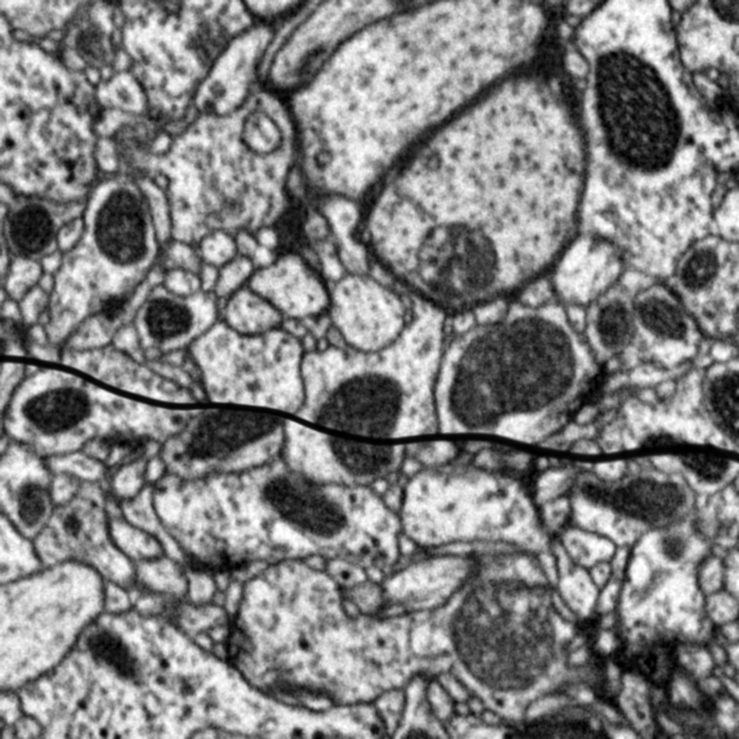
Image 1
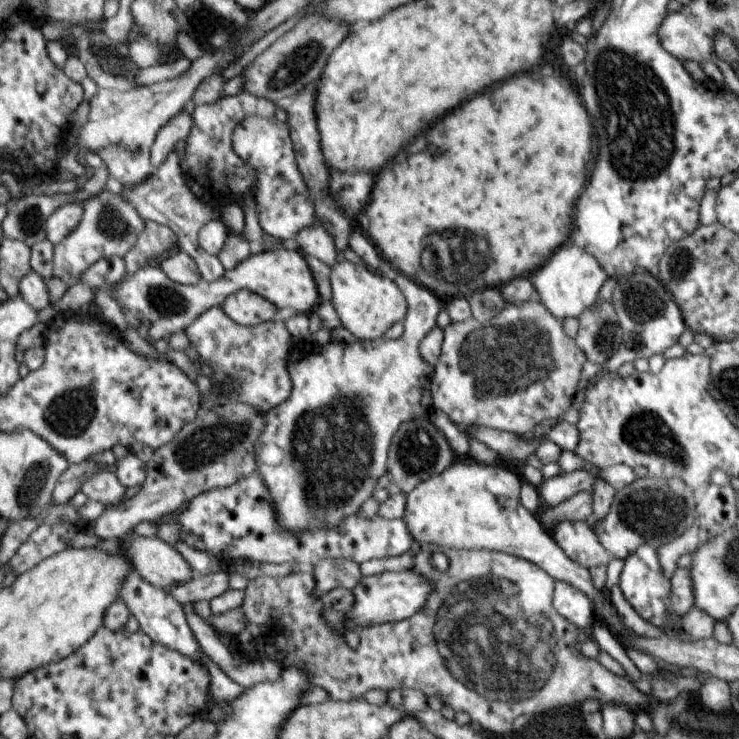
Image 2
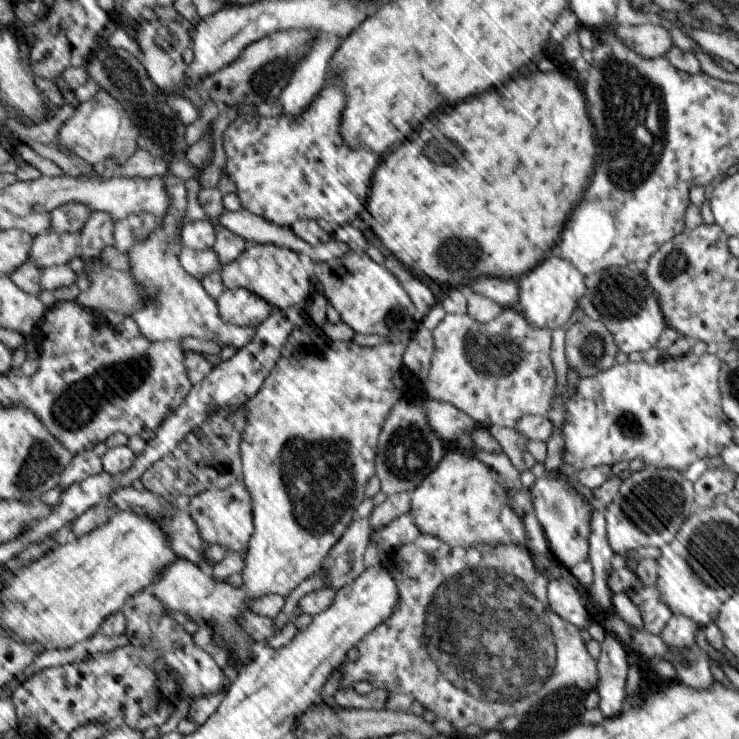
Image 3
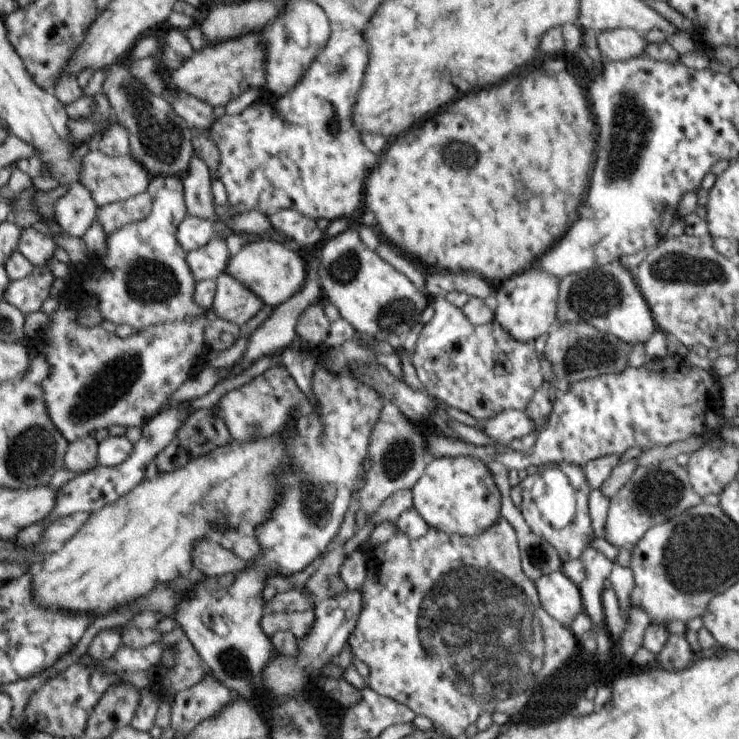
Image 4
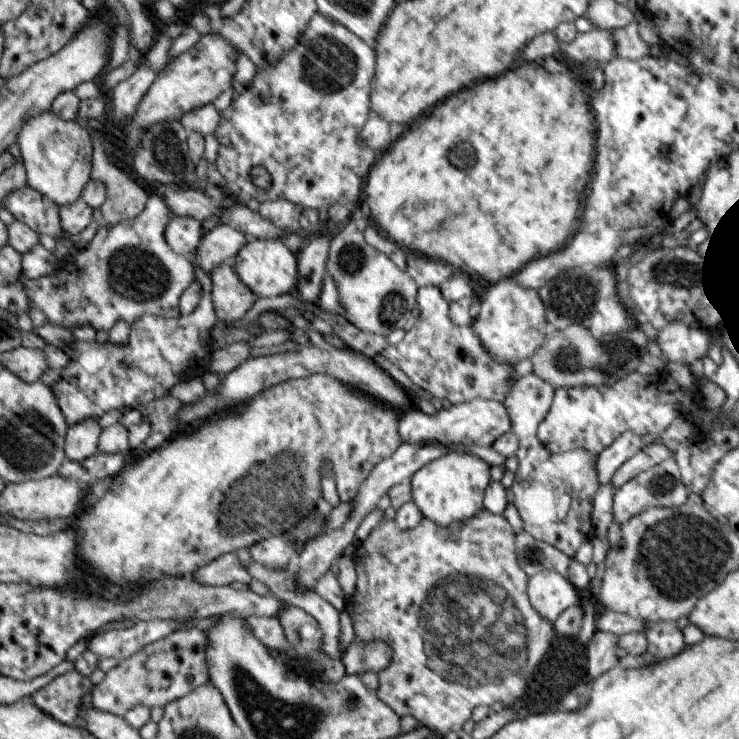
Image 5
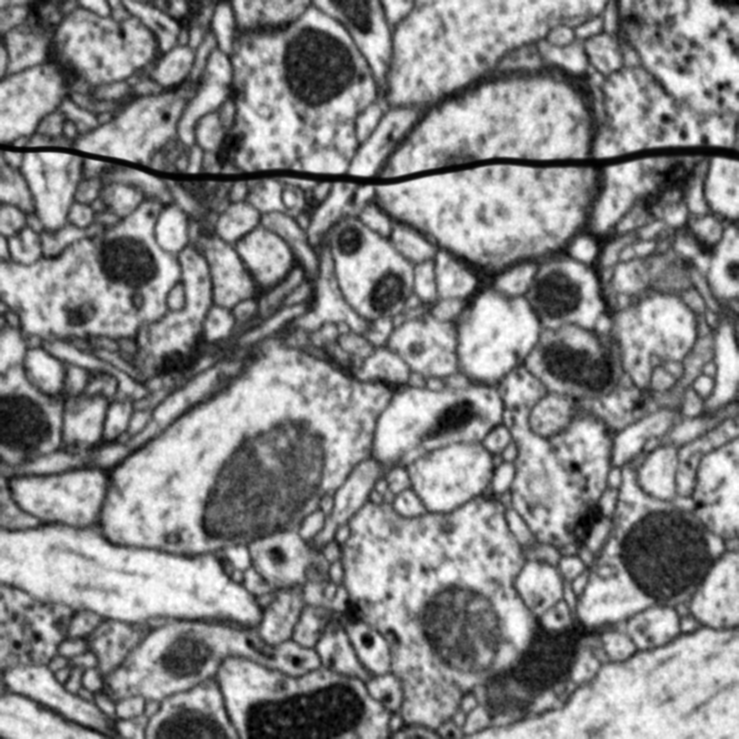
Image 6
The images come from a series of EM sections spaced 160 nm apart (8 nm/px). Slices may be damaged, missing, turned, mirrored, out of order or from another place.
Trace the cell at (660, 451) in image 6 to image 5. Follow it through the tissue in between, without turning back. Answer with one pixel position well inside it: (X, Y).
(659, 487)

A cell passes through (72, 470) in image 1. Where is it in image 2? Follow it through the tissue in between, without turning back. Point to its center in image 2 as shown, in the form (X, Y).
(103, 486)

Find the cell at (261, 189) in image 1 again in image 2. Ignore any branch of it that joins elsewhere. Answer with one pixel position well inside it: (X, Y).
(217, 174)

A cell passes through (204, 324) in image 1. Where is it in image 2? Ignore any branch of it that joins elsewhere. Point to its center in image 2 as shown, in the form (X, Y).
(283, 276)

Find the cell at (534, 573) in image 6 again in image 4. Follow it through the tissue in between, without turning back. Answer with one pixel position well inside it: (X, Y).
(560, 598)

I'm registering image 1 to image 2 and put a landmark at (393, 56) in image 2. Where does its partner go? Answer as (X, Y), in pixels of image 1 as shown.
(393, 59)

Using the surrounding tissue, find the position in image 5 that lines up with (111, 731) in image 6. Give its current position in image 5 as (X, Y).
(111, 733)

